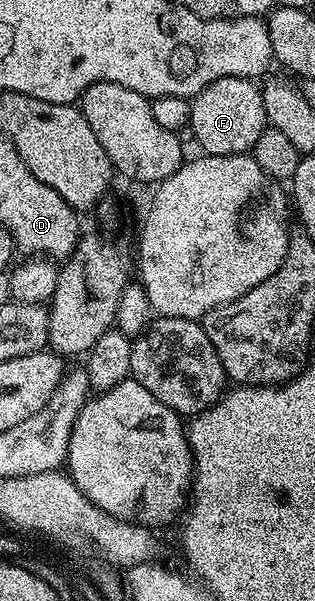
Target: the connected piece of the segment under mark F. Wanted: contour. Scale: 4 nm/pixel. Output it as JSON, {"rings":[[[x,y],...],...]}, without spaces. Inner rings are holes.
{"rings":[[[220,78],[207,88],[203,88],[192,99],[191,120],[189,125],[195,130],[195,143],[202,146],[205,154],[215,156],[231,156],[232,154],[249,154],[253,149],[255,140],[263,136],[267,129],[265,120],[265,101],[261,95],[258,83],[248,78]]]}

